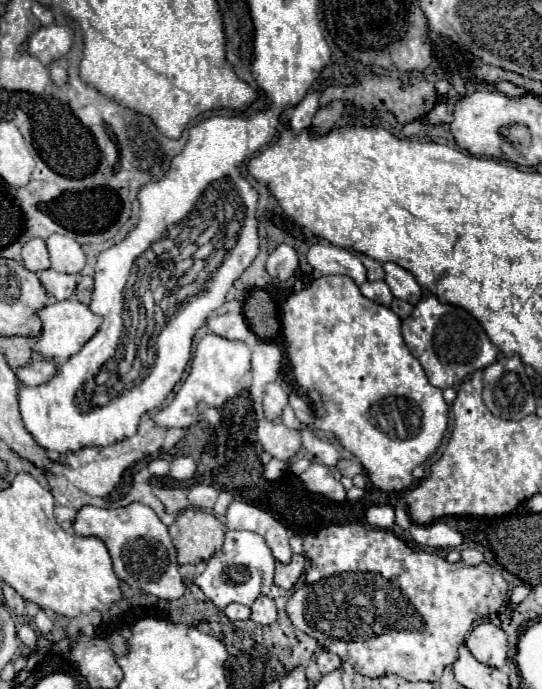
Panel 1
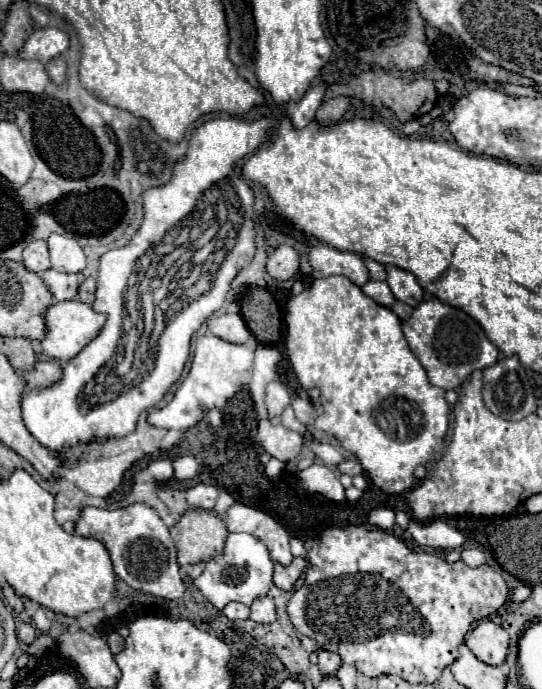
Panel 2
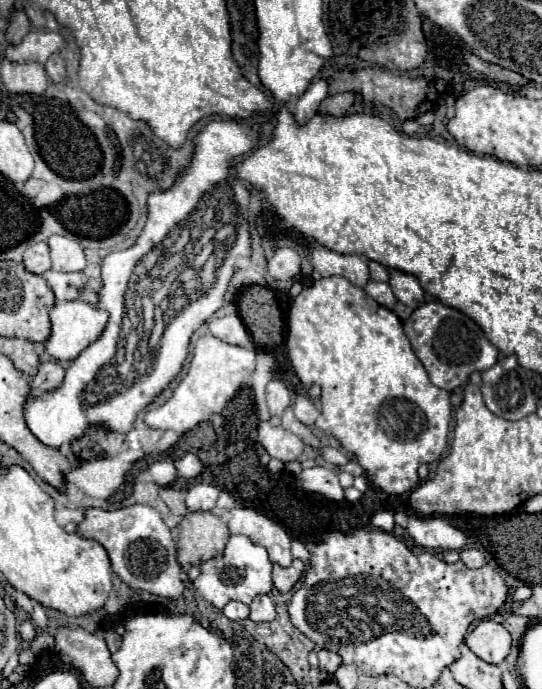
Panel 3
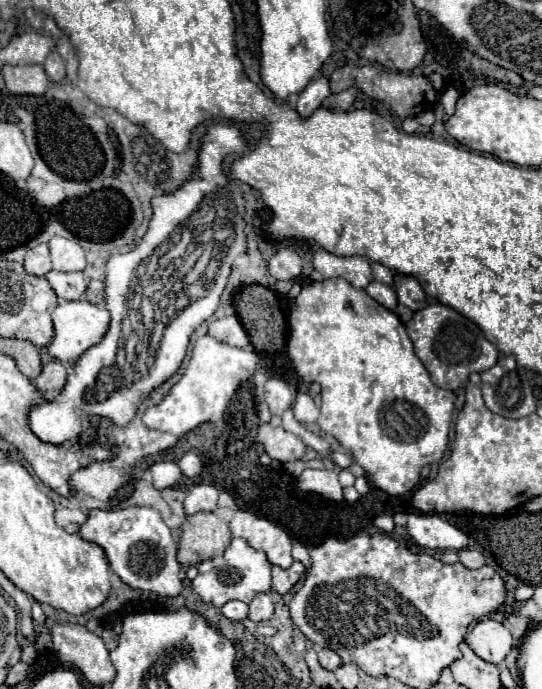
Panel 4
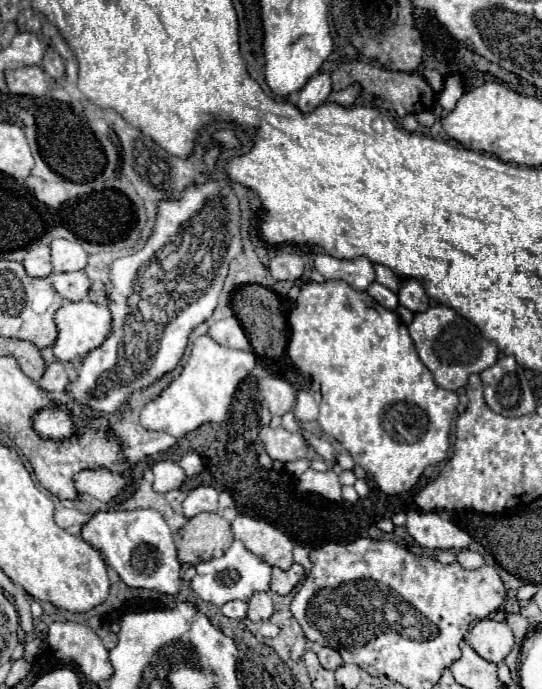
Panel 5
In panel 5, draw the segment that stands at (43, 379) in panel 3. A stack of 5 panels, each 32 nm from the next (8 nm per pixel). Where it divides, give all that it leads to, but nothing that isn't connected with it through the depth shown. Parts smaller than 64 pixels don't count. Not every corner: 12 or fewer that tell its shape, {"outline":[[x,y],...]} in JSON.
{"outline":[[62,362],[46,366],[38,386],[54,396],[64,394],[70,380]]}

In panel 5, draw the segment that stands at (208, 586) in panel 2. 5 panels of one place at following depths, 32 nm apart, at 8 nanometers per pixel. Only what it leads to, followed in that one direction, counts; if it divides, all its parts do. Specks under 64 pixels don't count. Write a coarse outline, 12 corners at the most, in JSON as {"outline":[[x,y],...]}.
{"outline":[[234,540],[190,586],[218,608],[270,590],[270,566]]}

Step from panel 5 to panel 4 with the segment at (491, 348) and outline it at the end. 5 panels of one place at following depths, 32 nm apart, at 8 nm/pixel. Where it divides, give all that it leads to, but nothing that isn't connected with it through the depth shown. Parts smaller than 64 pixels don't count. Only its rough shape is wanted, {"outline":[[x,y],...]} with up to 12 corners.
{"outline":[[444,304],[406,324],[444,390],[498,360],[480,328]]}

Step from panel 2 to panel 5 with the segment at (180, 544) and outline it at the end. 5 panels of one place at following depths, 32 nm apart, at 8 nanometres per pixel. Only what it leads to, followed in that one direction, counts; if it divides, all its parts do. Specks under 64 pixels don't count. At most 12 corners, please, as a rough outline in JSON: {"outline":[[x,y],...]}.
{"outline":[[212,512],[174,534],[178,560],[192,566],[222,556],[234,536]]}

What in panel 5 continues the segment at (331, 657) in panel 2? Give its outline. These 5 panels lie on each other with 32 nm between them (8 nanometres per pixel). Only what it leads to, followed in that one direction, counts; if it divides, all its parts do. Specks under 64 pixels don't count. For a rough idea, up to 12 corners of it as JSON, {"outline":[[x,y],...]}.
{"outline":[[320,648],[318,658],[326,670],[342,666],[342,656],[332,648]]}

